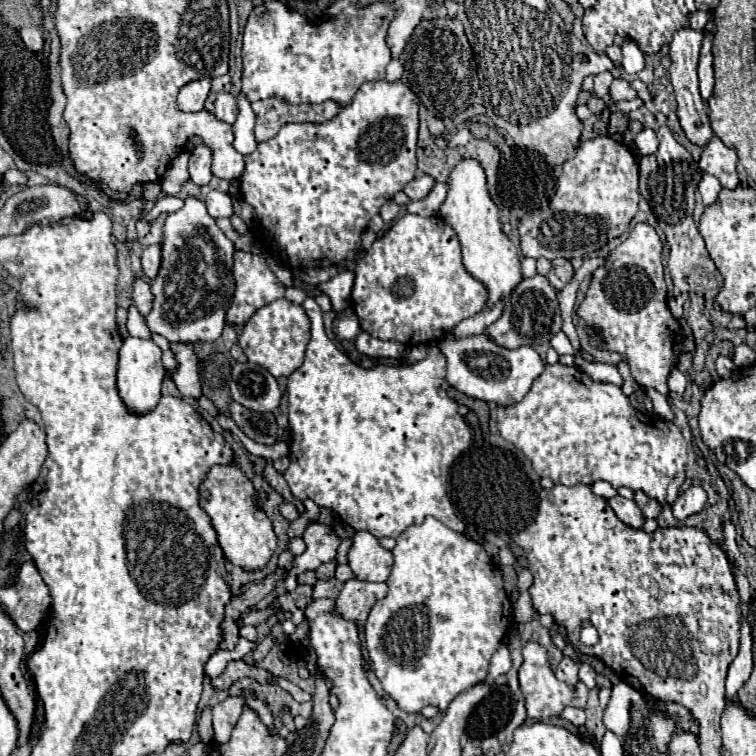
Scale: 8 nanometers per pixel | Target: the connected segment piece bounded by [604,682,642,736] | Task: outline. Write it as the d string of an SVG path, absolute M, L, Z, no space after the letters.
M618 682L612 688L608 706L604 708L604 726L616 736L626 736L630 728L630 700L642 698L642 694L626 682Z

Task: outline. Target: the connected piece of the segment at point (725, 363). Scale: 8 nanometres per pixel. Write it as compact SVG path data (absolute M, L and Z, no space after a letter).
M718 356L716 358L716 372L718 372L718 376L720 378L728 378L732 372L734 372L734 362L732 362L732 358L728 358L728 356Z

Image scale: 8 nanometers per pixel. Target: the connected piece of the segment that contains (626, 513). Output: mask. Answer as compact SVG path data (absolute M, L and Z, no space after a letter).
M614 496L614 498L608 498L608 504L624 524L628 524L632 528L640 528L640 524L644 524L644 516L634 500Z

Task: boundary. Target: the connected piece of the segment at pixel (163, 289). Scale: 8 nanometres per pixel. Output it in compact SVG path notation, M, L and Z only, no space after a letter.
M186 198L182 210L168 214L162 240L162 268L152 284L154 302L152 310L146 316L146 326L150 328L150 332L164 336L168 342L182 342L182 344L218 340L226 324L224 318L228 304L232 302L232 288L234 288L232 256L234 256L234 244L216 226L216 220L208 216L206 204L200 202L198 198Z

